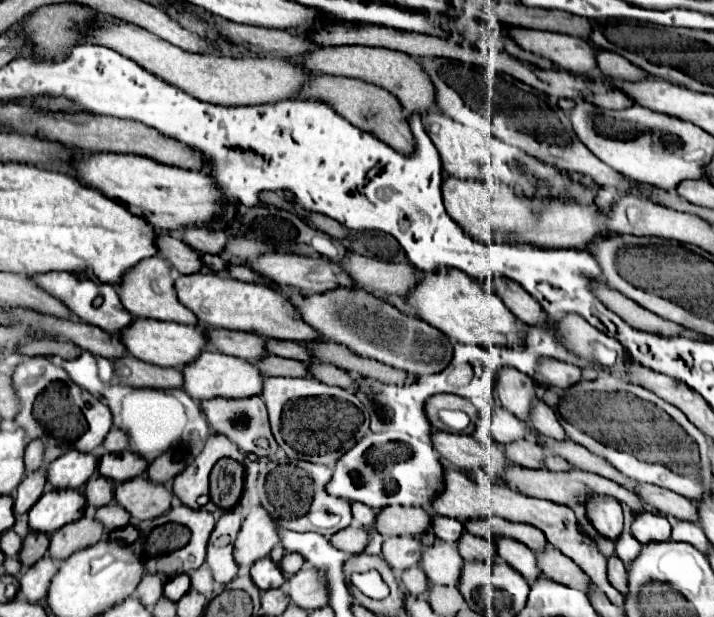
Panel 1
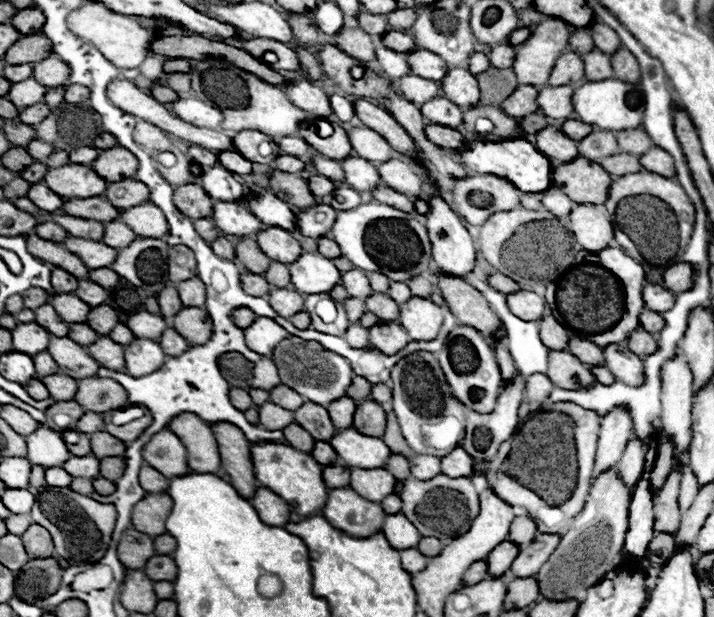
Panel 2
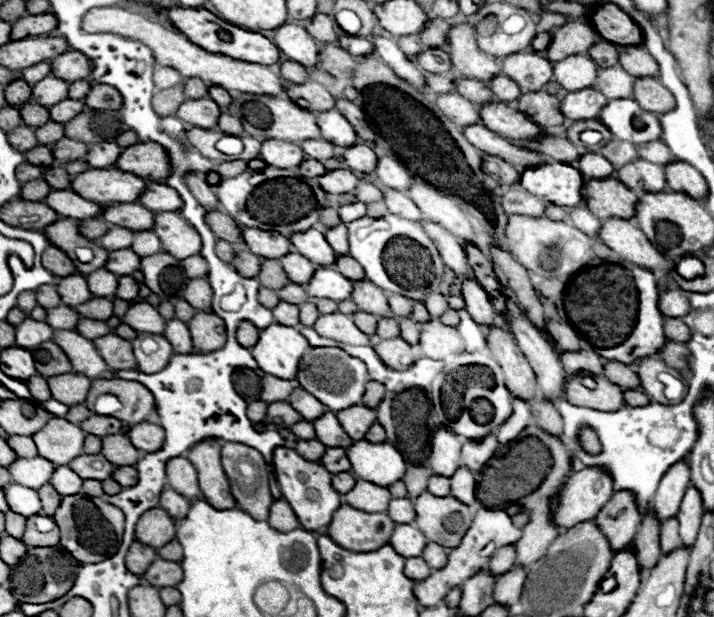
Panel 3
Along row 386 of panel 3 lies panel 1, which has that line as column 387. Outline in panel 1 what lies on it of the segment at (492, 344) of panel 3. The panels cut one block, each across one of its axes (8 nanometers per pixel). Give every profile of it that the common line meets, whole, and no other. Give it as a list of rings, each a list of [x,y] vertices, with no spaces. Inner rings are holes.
[[[388,506],[376,516],[376,530],[382,536],[422,536],[432,526],[424,508]]]

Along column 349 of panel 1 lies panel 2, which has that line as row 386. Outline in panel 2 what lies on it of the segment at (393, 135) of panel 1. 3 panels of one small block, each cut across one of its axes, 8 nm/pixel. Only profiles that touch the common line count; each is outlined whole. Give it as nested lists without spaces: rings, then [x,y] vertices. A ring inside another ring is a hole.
[[[82,378],[74,400],[88,412],[106,412],[128,406],[126,392],[112,378]]]

